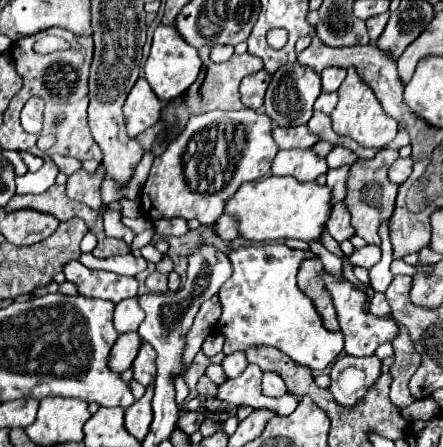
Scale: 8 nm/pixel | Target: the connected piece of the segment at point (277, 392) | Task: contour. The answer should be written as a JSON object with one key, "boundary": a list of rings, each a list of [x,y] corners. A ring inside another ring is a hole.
{"boundary":[[[264,372],[262,376],[262,390],[266,396],[284,396],[288,392],[284,380],[276,372]]]}

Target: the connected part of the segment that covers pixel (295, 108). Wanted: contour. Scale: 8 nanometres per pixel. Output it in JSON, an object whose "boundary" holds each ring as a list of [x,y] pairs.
{"boundary":[[[292,62],[288,66],[282,66],[272,74],[272,82],[266,92],[264,100],[264,112],[272,118],[276,126],[300,126],[306,124],[312,116],[312,106],[316,98],[320,96],[320,76],[314,70],[308,70],[300,66],[298,62]]]}

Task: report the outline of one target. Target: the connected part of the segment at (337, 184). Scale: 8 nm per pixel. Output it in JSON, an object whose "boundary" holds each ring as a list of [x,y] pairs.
{"boundary":[[[348,166],[336,168],[336,170],[328,170],[328,182],[326,186],[332,190],[332,200],[330,206],[336,202],[344,200],[344,190],[346,190],[346,178],[348,178]]]}

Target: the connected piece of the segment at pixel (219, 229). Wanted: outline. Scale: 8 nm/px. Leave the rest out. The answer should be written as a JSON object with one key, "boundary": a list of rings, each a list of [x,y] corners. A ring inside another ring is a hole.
{"boundary":[[[222,214],[212,228],[222,240],[234,240],[236,238],[236,222],[234,222],[234,218],[228,218],[226,214]]]}

